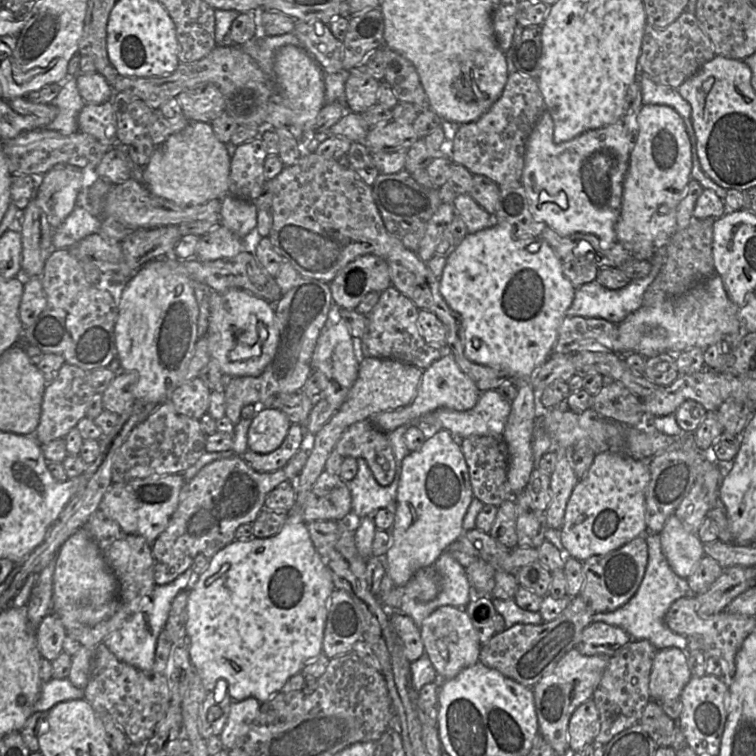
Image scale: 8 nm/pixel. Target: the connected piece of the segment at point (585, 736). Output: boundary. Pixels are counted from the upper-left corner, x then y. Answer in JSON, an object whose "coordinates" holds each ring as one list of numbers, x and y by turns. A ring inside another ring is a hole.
{"coordinates":[[593,699,581,704,572,714,568,724,570,750,578,752,594,743,600,730,599,712]]}

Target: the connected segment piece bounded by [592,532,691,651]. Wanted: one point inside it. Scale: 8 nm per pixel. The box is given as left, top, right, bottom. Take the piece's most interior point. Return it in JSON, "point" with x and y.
{"point":[643,616]}

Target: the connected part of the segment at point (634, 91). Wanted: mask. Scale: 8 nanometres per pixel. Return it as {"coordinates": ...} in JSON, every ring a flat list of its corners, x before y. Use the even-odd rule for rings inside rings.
{"coordinates":[[638,75,638,80,629,86,621,115,614,123,560,144,553,141,554,123,550,113,543,111,526,145,521,180,535,221,545,223,561,236,585,233,595,235,601,242,618,242,615,226,621,212,630,154,636,142,636,117,643,105]]}

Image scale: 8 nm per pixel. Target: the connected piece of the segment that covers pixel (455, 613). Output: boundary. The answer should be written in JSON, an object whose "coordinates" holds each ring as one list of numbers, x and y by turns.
{"coordinates":[[441,606,423,620,419,630,424,653,429,657,439,680,450,680,463,669,479,662,482,645,465,609]]}

